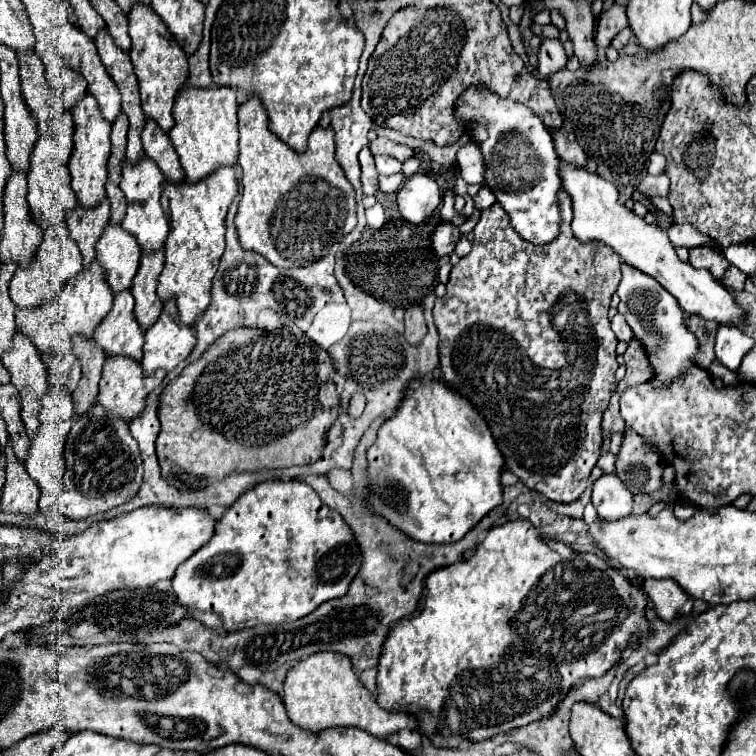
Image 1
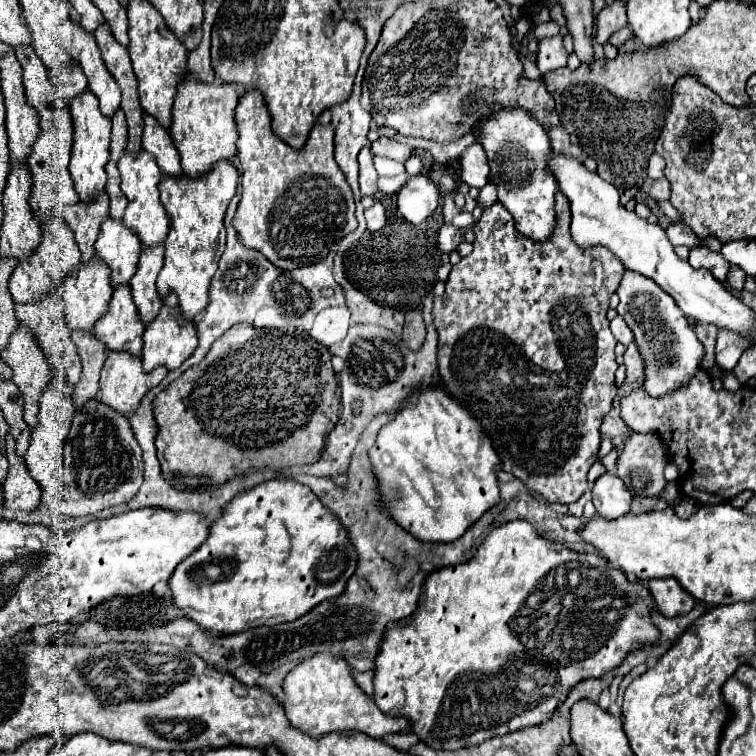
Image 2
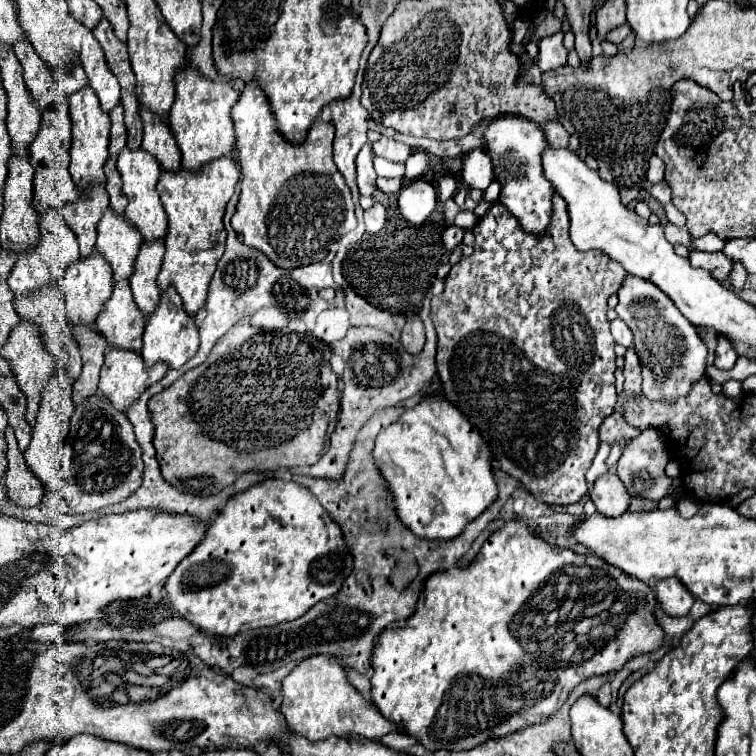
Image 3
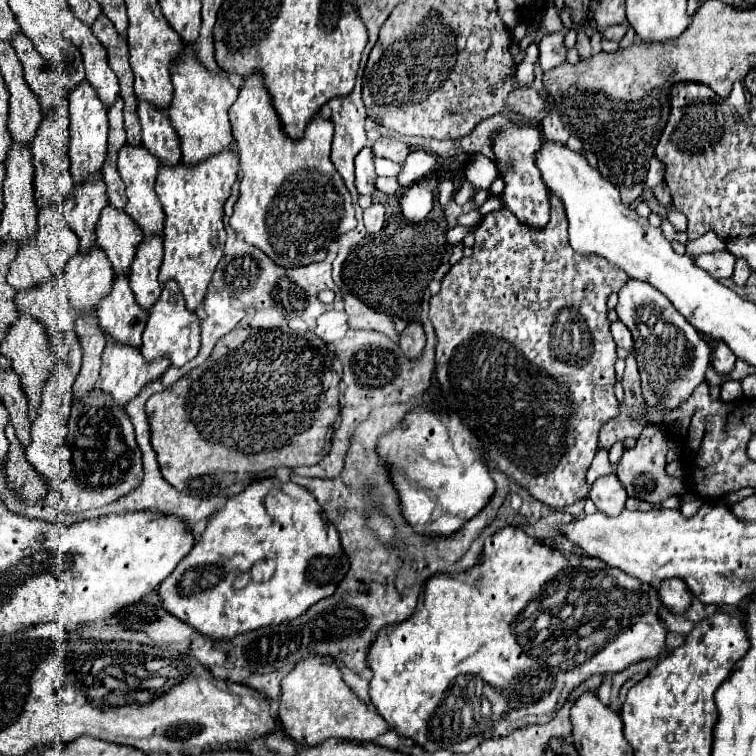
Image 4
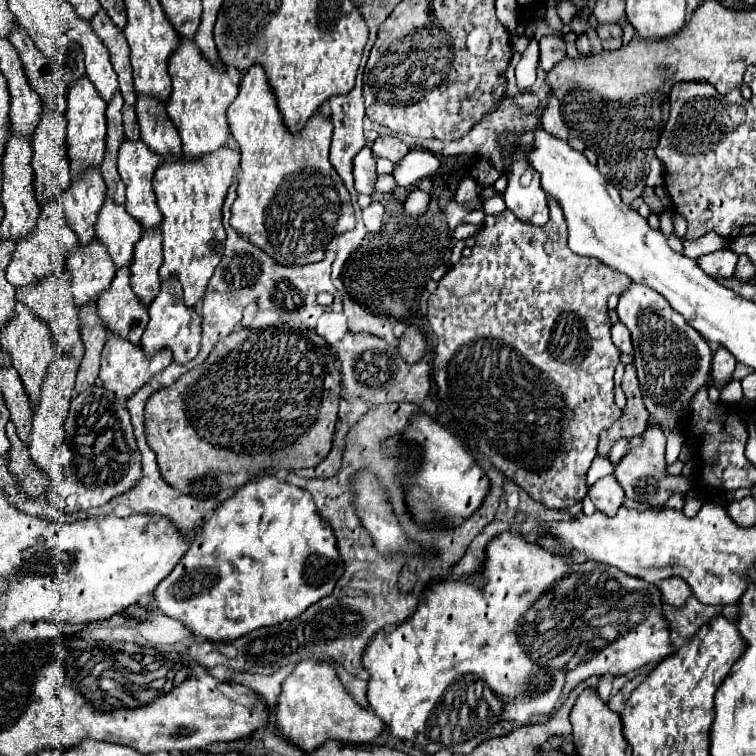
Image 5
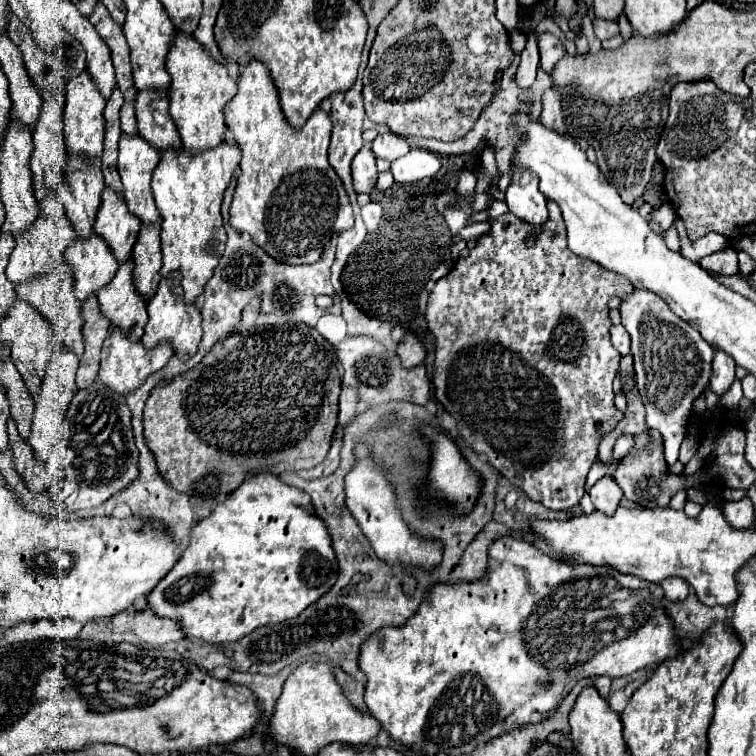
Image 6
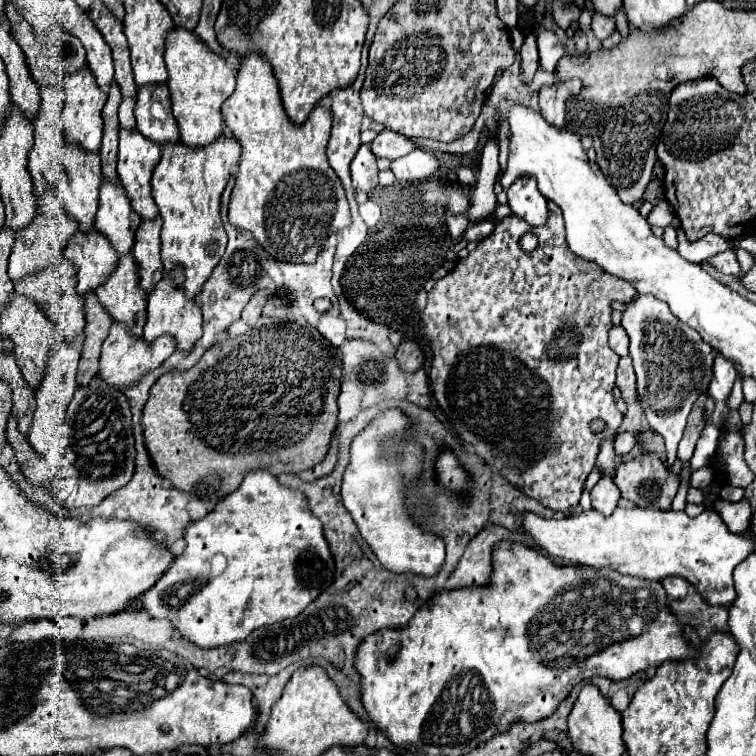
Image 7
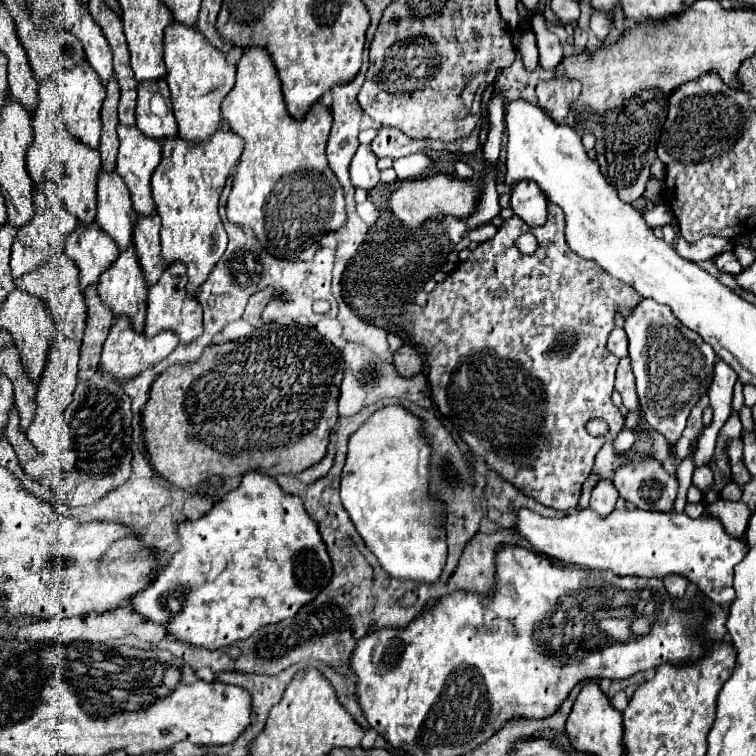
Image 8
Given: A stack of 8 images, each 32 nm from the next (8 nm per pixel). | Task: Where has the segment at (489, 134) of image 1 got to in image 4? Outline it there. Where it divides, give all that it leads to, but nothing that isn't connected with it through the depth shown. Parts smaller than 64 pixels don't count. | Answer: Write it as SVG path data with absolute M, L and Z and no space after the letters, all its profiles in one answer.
M502 126L494 134L494 152L498 158L498 172L504 178L506 188L502 192L504 206L522 222L534 228L544 228L550 218L550 192L546 190L538 168L534 166L534 154L540 150L540 130L536 126Z

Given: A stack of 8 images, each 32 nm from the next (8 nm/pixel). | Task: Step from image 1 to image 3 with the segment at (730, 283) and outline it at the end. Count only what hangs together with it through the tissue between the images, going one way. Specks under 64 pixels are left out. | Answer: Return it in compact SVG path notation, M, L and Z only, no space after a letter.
M736 262L734 268L732 268L732 274L730 274L730 282L732 282L732 286L742 288L744 282L746 282L746 278L748 278L748 270L746 270L740 262Z

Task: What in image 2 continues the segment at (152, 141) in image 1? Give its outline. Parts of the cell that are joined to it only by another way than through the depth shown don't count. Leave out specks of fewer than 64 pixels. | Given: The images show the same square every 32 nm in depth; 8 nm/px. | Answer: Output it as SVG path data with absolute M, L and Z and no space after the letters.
M144 112L144 134L142 134L142 150L154 156L160 170L168 176L180 176L180 154L174 146L174 140L168 128L160 126L158 120Z

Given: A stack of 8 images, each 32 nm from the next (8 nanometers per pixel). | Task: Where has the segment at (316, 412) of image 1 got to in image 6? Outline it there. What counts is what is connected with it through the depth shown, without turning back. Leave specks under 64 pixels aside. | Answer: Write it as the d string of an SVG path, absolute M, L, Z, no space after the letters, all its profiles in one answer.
M306 324L260 328L260 330L246 332L246 334L234 334L234 336L224 338L222 342L218 342L196 368L192 368L180 376L174 376L172 380L160 382L150 392L150 398L146 400L146 406L144 406L144 438L146 438L150 452L156 458L158 472L164 480L168 480L176 490L180 490L184 494L190 494L190 496L196 496L202 500L214 500L218 494L234 492L248 474L266 470L266 472L272 472L278 476L282 472L308 470L308 468L314 468L316 464L320 464L330 450L330 440L332 440L334 428L338 424L340 384L342 384L342 370L340 370L336 350L332 350L332 344Z

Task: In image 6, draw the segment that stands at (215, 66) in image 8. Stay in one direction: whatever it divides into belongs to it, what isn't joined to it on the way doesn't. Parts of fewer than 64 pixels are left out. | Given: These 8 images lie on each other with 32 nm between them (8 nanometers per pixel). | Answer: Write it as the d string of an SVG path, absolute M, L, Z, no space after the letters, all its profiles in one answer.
M174 32L170 50L166 54L166 70L172 78L170 82L170 114L178 126L182 146L190 152L202 152L204 148L214 148L224 140L226 124L222 108L236 94L236 80L228 74L226 64L210 56L194 36L186 32Z

